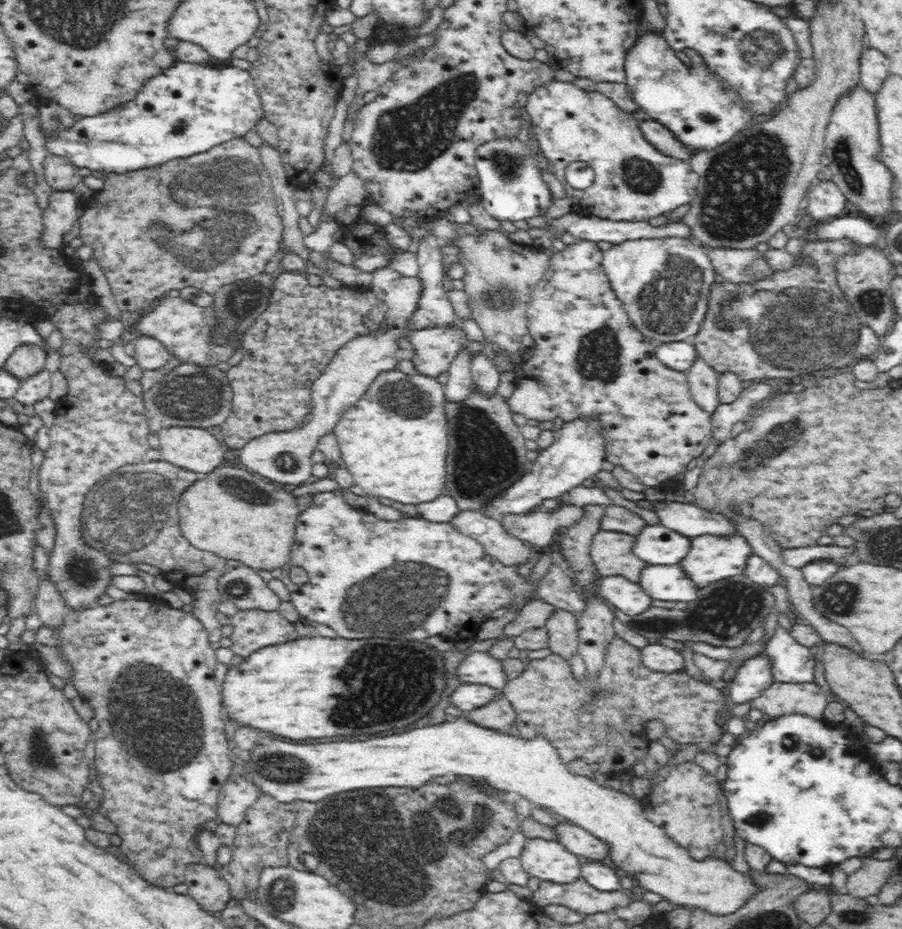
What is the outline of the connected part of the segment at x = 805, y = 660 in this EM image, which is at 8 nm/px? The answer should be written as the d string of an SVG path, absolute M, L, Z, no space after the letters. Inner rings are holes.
M778 625L765 644L764 653L772 657L774 680L792 684L814 683L816 662L809 647L792 639L786 629Z

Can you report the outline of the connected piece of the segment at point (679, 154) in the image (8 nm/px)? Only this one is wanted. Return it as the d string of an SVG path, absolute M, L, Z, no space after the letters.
M643 121L641 129L647 141L670 158L689 161L695 155L695 148L684 144L667 126L658 121Z

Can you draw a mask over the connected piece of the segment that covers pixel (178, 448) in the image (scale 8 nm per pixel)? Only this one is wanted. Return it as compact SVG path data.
M172 427L158 434L161 460L193 473L214 473L223 462L226 446L208 429Z

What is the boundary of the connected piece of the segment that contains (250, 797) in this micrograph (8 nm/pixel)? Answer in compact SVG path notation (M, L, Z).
M231 777L221 791L219 817L224 824L237 827L243 824L248 808L261 797L252 781L244 777Z

